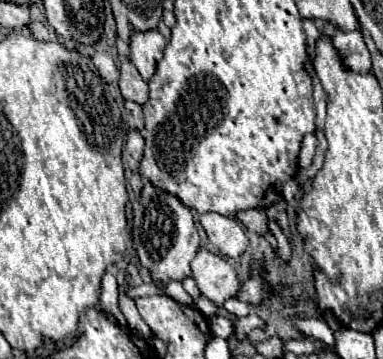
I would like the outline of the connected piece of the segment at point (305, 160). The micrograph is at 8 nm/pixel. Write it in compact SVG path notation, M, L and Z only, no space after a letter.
M308 133L301 144L298 156L298 167L307 169L312 165L314 149L316 149L316 135L314 133Z

